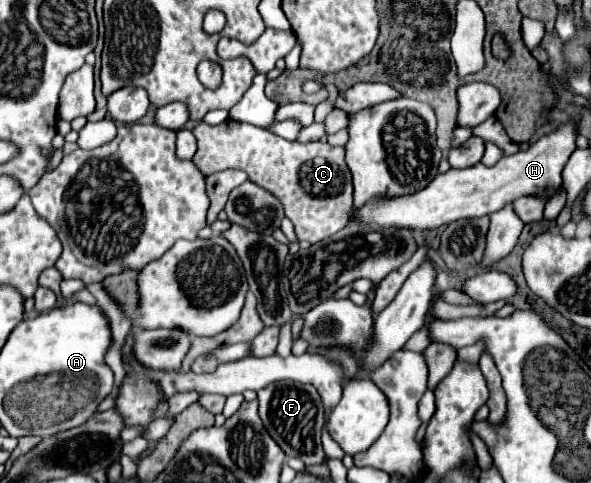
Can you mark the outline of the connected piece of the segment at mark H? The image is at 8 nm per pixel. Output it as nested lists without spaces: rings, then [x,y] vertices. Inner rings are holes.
[[[569,124],[559,126],[555,132],[539,138],[527,150],[519,150],[517,154],[503,156],[495,166],[475,164],[463,170],[447,170],[439,174],[427,188],[421,192],[399,196],[399,198],[373,198],[353,216],[359,218],[361,224],[379,224],[379,226],[397,226],[411,230],[431,230],[443,224],[461,220],[461,218],[481,218],[489,216],[495,210],[515,202],[515,198],[539,194],[539,198],[551,200],[555,192],[563,186],[561,170],[575,150],[575,128]]]

